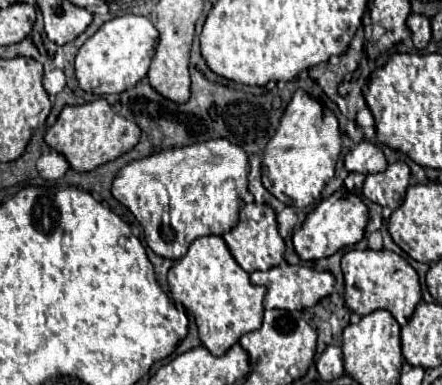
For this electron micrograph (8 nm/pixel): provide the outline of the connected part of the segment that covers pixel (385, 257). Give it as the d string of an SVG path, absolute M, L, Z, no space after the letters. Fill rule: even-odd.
M351 249L343 255L341 269L345 275L345 303L353 313L367 315L377 309L387 309L401 327L407 325L417 303L421 301L421 283L417 271L401 255L387 249Z

